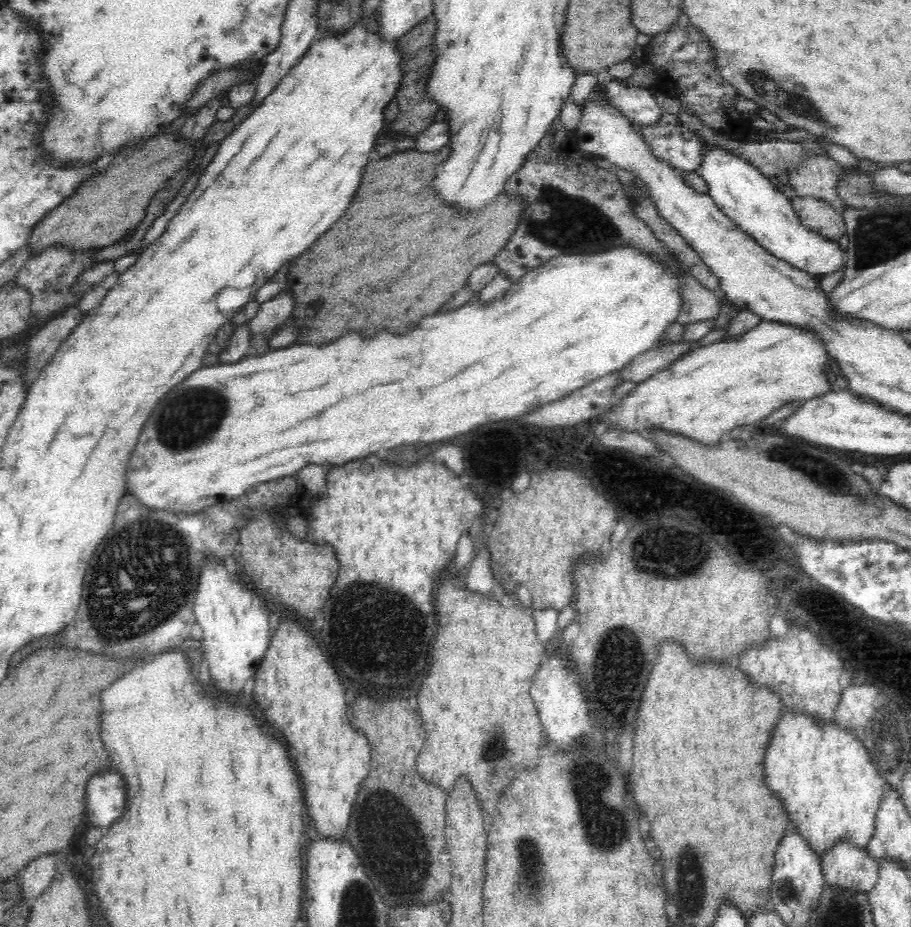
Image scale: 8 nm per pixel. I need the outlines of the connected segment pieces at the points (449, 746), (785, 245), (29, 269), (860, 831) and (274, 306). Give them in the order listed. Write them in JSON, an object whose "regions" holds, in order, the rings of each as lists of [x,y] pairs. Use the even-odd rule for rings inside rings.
{"regions":[[[[454,578],[446,580],[438,588],[438,594],[436,594],[436,622],[438,622],[438,628],[436,628],[436,638],[432,638],[432,654],[428,654],[426,680],[423,679],[420,682],[416,694],[417,712],[420,715],[420,721],[422,721],[422,726],[426,733],[424,746],[417,756],[417,771],[420,777],[424,779],[424,782],[433,783],[440,787],[446,793],[446,796],[453,789],[453,783],[457,781],[457,778],[465,775],[467,781],[472,785],[472,790],[475,791],[479,808],[486,815],[487,822],[485,825],[488,826],[493,823],[492,814],[498,814],[497,802],[505,787],[510,786],[513,778],[521,771],[524,771],[525,768],[536,766],[538,760],[539,750],[542,747],[543,729],[540,726],[539,711],[536,710],[535,703],[530,700],[528,690],[530,690],[530,684],[532,684],[532,678],[534,678],[536,670],[540,668],[543,661],[543,653],[546,648],[542,644],[538,644],[536,632],[534,632],[534,620],[524,614],[522,604],[514,606],[514,608],[504,608],[504,606],[500,606],[500,602],[496,598],[488,598],[488,596],[480,596],[480,594],[472,594],[470,596],[466,588],[456,588],[454,586]]],[[[712,144],[704,146],[702,159],[703,162],[696,171],[706,183],[706,194],[740,230],[749,234],[770,254],[794,268],[818,277],[843,268],[844,255],[838,243],[808,230],[792,209],[790,199],[779,192],[770,179],[746,159]]],[[[57,244],[56,247],[48,247],[40,254],[31,256],[26,260],[12,282],[23,287],[31,295],[31,314],[41,319],[50,316],[53,312],[58,312],[58,310],[66,310],[75,306],[84,292],[75,290],[74,284],[82,276],[84,270],[90,269],[96,263],[92,259],[96,252],[96,248],[87,251],[70,251],[68,248]]],[[[783,710],[777,724],[764,758],[768,778],[766,786],[776,794],[776,798],[784,802],[784,808],[788,810],[788,819],[795,825],[795,831],[803,836],[808,846],[820,856],[820,860],[829,847],[842,840],[867,850],[876,830],[876,814],[880,810],[886,788],[886,782],[871,762],[867,747],[854,733],[845,731],[836,722],[819,722],[803,711]]],[[[287,289],[269,301],[259,304],[250,322],[250,345],[248,354],[266,354],[266,340],[284,326],[292,312],[292,295]]]]}

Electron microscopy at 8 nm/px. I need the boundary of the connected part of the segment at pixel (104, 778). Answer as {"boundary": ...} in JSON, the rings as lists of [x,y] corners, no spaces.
{"boundary":[[[104,772],[90,778],[86,788],[86,814],[94,827],[105,828],[124,815],[127,794],[124,780],[116,772]]]}

